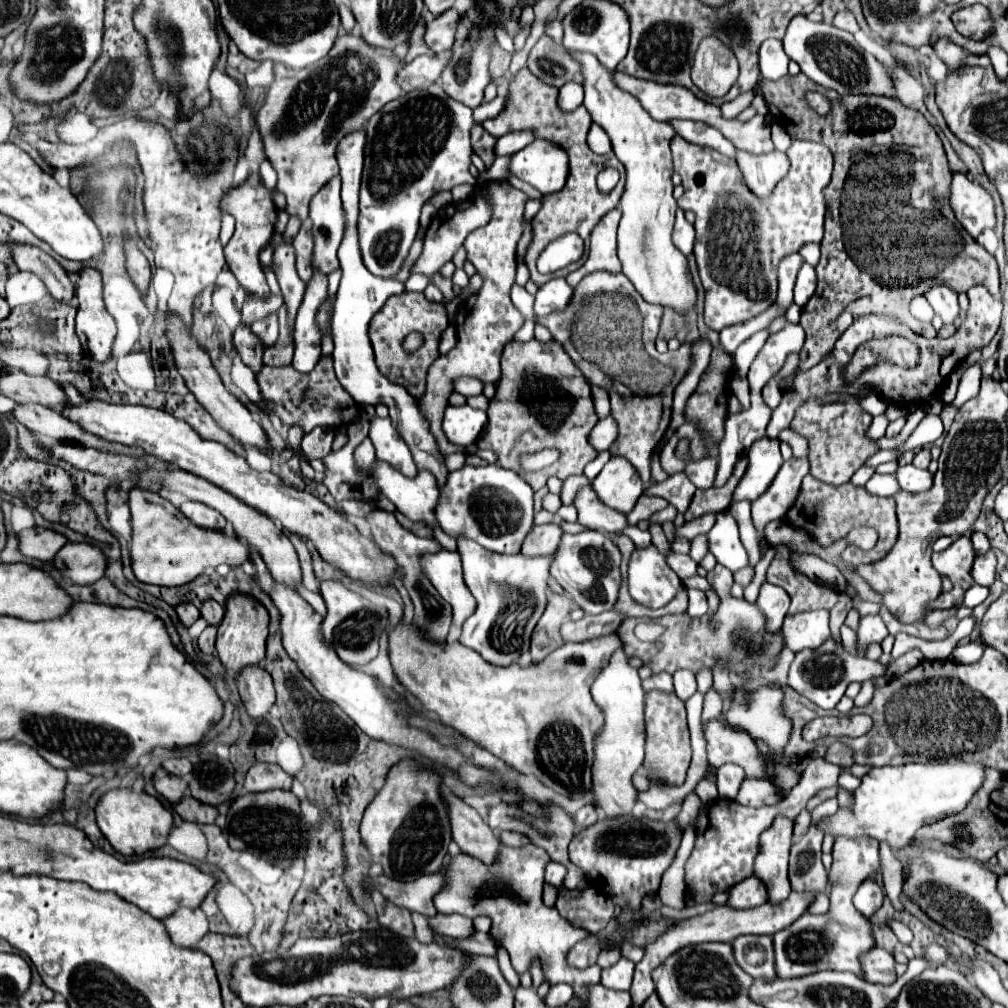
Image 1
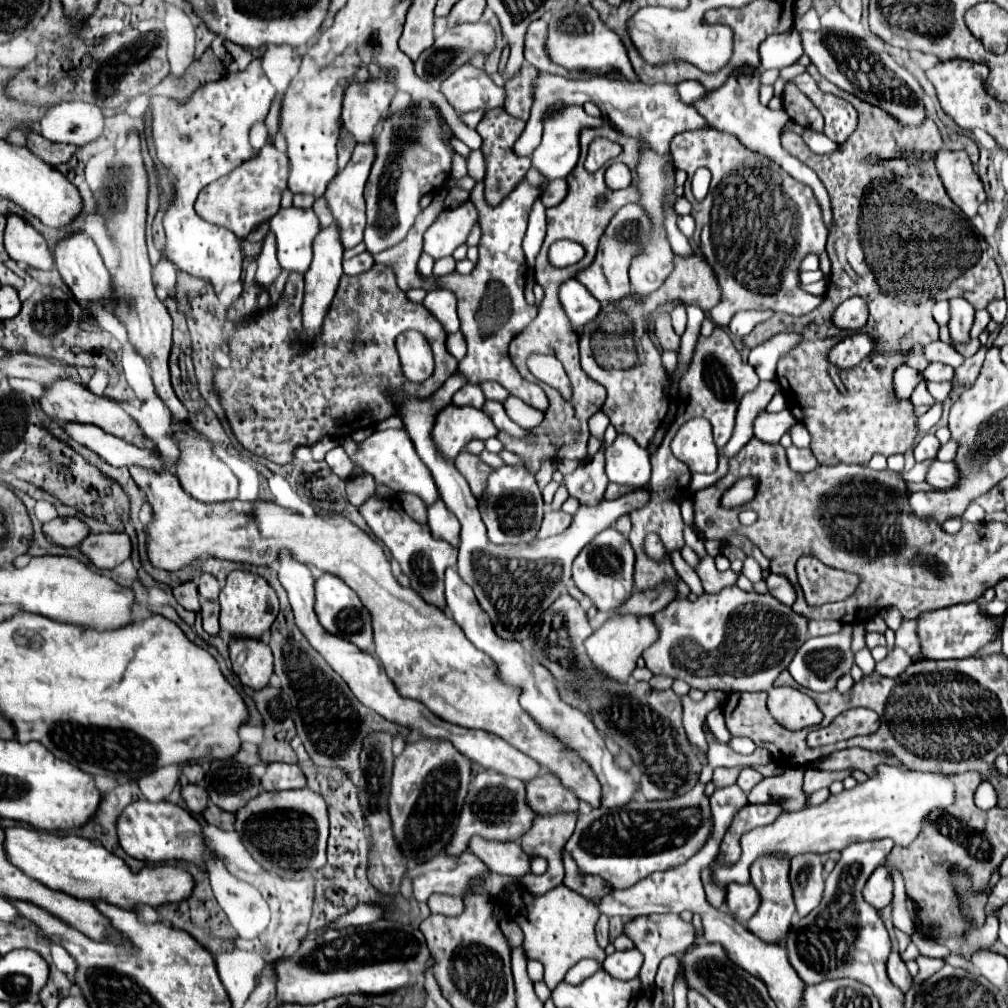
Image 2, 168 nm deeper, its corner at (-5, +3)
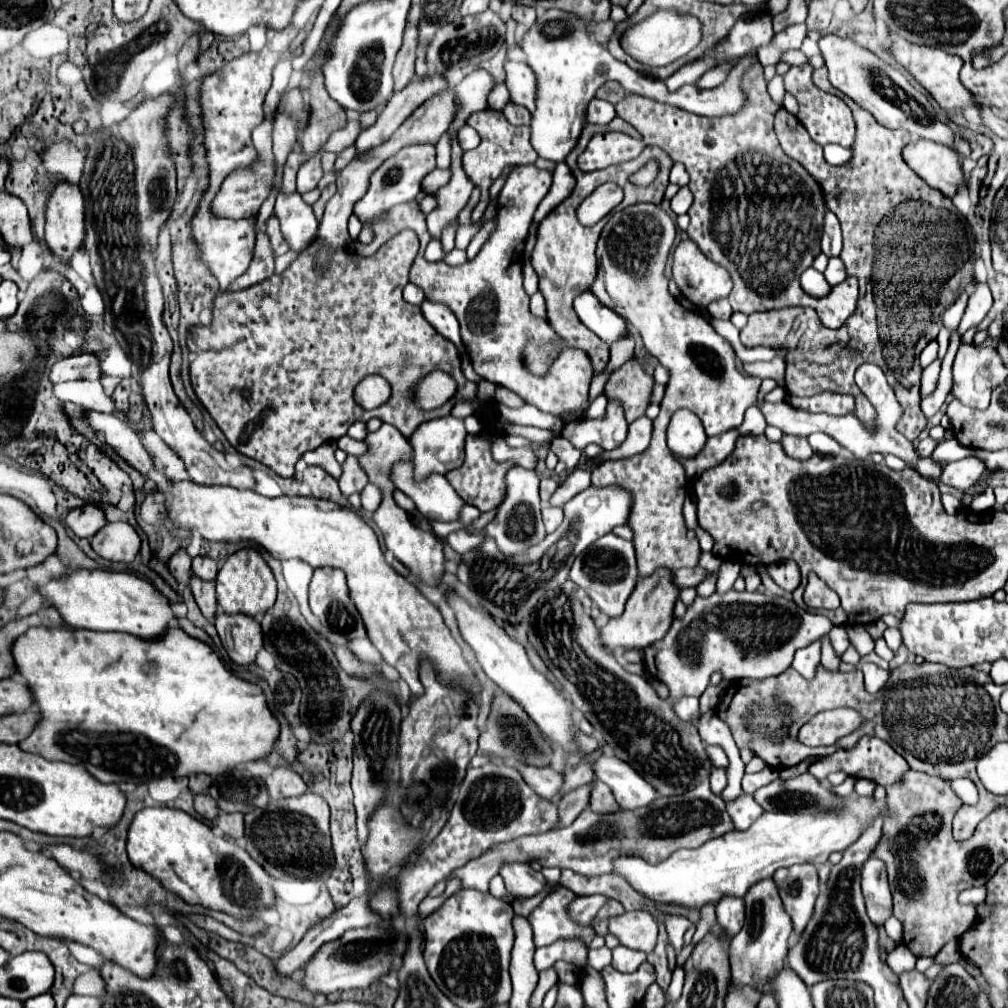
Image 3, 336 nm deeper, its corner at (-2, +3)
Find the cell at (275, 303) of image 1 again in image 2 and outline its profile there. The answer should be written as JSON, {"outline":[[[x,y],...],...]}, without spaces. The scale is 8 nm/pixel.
{"outline":[[[268,231],[268,235],[264,237],[264,247],[256,261],[258,261],[258,271],[256,271],[254,283],[262,289],[268,289],[282,271],[276,259],[276,239],[272,237],[272,231]]]}

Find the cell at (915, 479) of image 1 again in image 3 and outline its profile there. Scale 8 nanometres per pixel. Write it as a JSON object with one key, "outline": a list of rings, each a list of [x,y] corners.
{"outline":[[[965,457],[961,461],[953,461],[945,465],[945,471],[941,475],[941,483],[967,489],[979,481],[979,477],[987,471],[985,463],[979,457]]]}

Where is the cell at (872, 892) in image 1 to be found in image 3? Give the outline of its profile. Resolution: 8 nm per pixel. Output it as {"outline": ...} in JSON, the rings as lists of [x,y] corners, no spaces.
{"outline":[[[869,857],[861,867],[861,889],[867,905],[867,915],[875,925],[883,925],[891,915],[891,891],[887,883],[885,863],[877,857]]]}

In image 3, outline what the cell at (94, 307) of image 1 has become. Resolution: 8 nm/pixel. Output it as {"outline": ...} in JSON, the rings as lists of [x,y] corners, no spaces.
{"outline":[[[61,179],[47,201],[45,217],[45,241],[49,249],[63,261],[69,261],[73,251],[83,247],[85,239],[85,205],[79,187]]]}

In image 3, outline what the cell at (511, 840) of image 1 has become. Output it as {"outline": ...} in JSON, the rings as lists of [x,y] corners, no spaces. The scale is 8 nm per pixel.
{"outline":[[[587,783],[587,785],[581,785],[573,791],[569,791],[565,797],[561,797],[561,801],[557,803],[559,805],[559,827],[565,827],[565,825],[571,825],[577,815],[589,807],[589,797],[591,797],[591,789],[593,789],[593,783]]]}

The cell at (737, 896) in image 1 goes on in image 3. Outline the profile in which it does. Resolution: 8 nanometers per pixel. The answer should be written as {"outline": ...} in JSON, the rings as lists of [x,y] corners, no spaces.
{"outline":[[[725,897],[717,903],[717,921],[721,923],[721,927],[725,929],[725,933],[729,937],[735,937],[741,927],[743,927],[743,919],[745,919],[745,903],[739,897]]]}

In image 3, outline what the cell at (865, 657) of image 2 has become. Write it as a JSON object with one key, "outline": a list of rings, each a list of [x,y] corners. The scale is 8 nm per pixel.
{"outline":[[[873,663],[861,665],[861,671],[863,671],[863,675],[865,675],[865,689],[867,689],[871,695],[879,693],[879,691],[885,687],[885,683],[889,681],[889,671],[887,671],[887,669],[881,669],[881,667],[873,665]]]}

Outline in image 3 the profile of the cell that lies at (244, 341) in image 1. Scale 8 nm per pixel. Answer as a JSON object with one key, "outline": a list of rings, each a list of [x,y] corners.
{"outline":[[[261,229],[257,233],[257,243],[255,243],[255,255],[249,265],[249,269],[229,285],[229,291],[239,291],[245,287],[251,287],[255,283],[261,283],[269,279],[275,271],[275,257],[273,257],[273,247],[269,245],[269,235]]]}

